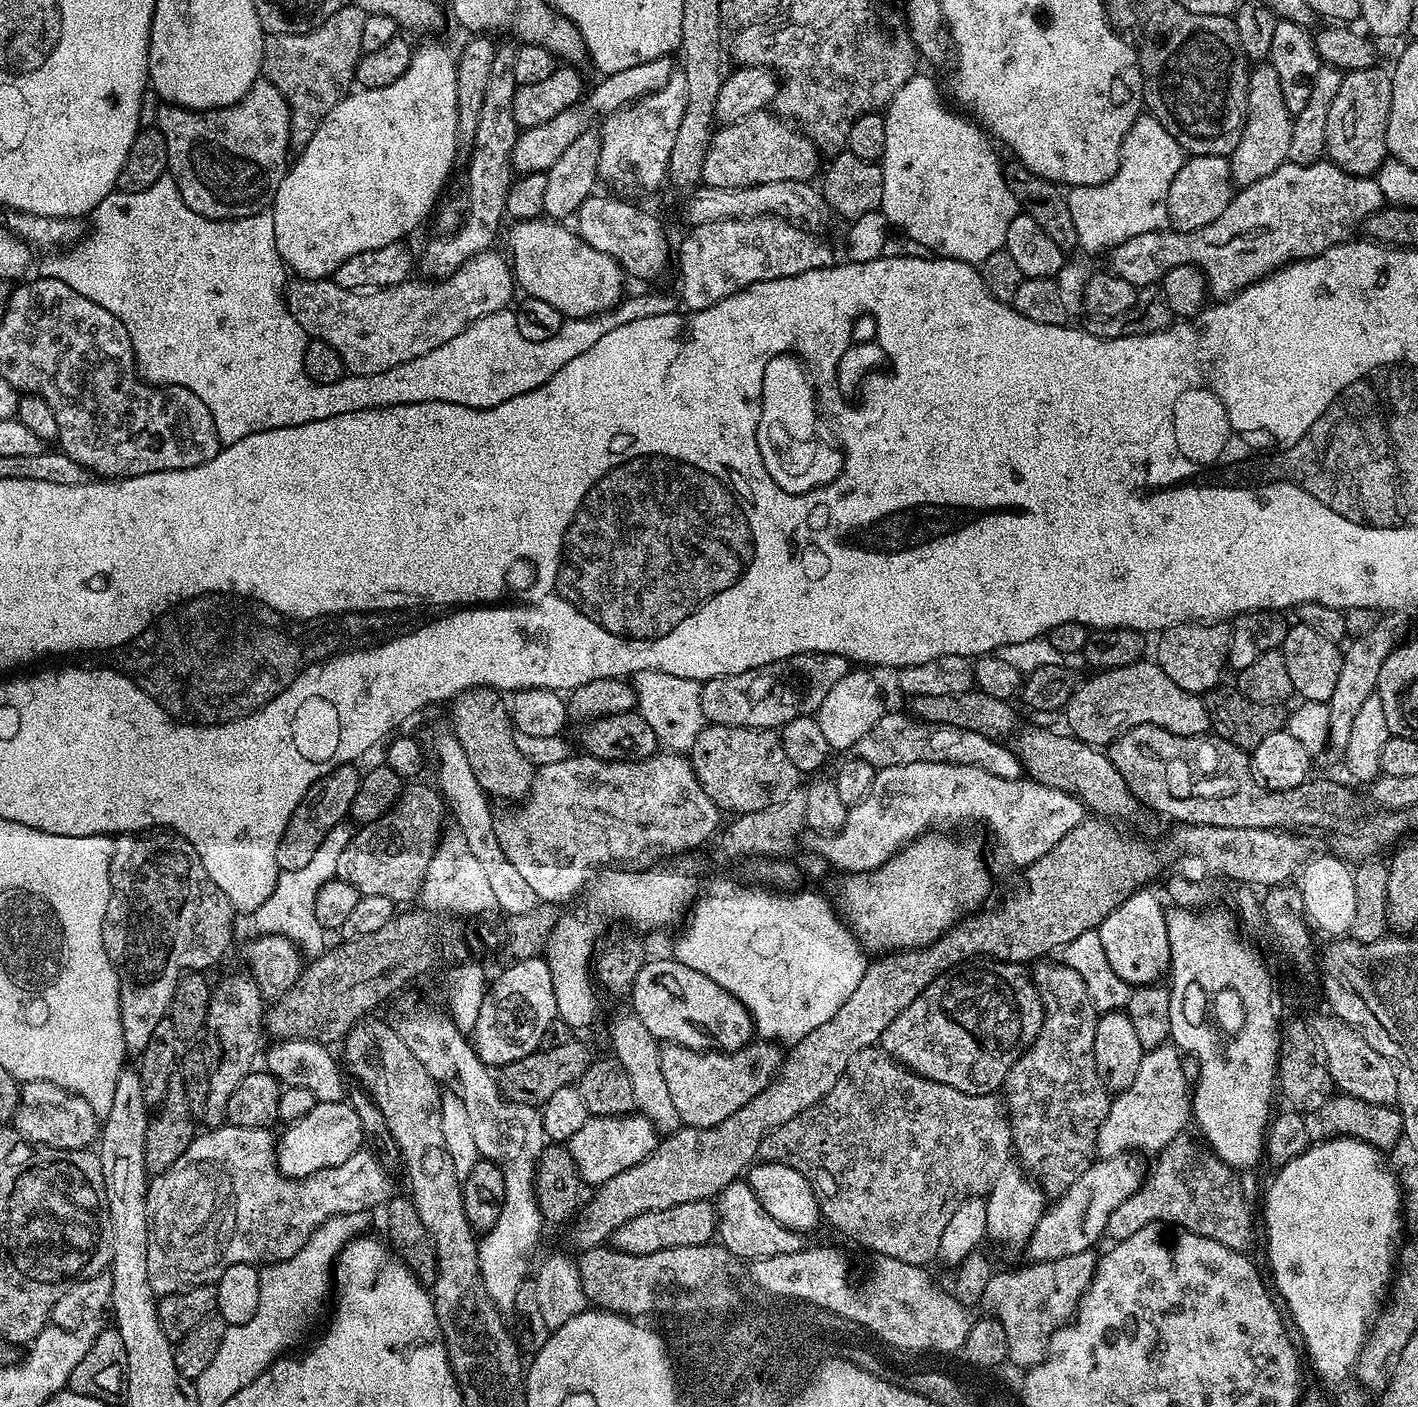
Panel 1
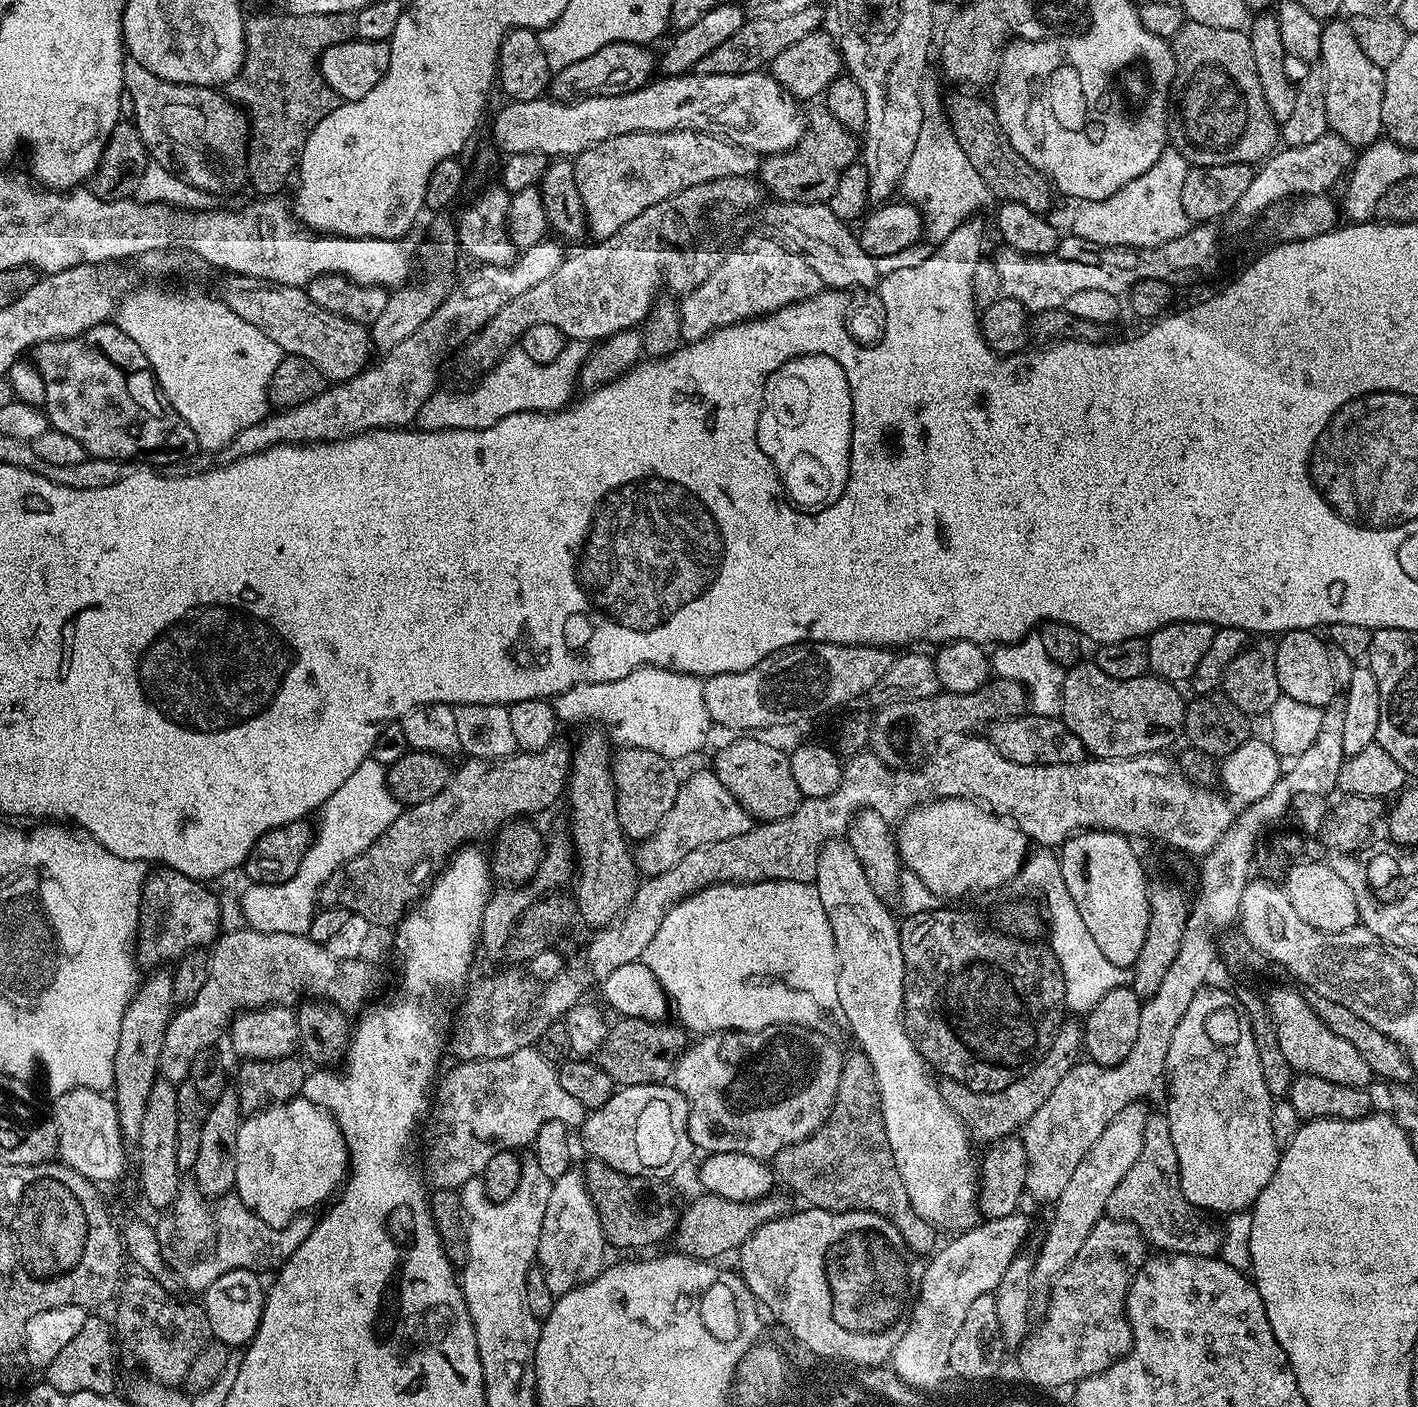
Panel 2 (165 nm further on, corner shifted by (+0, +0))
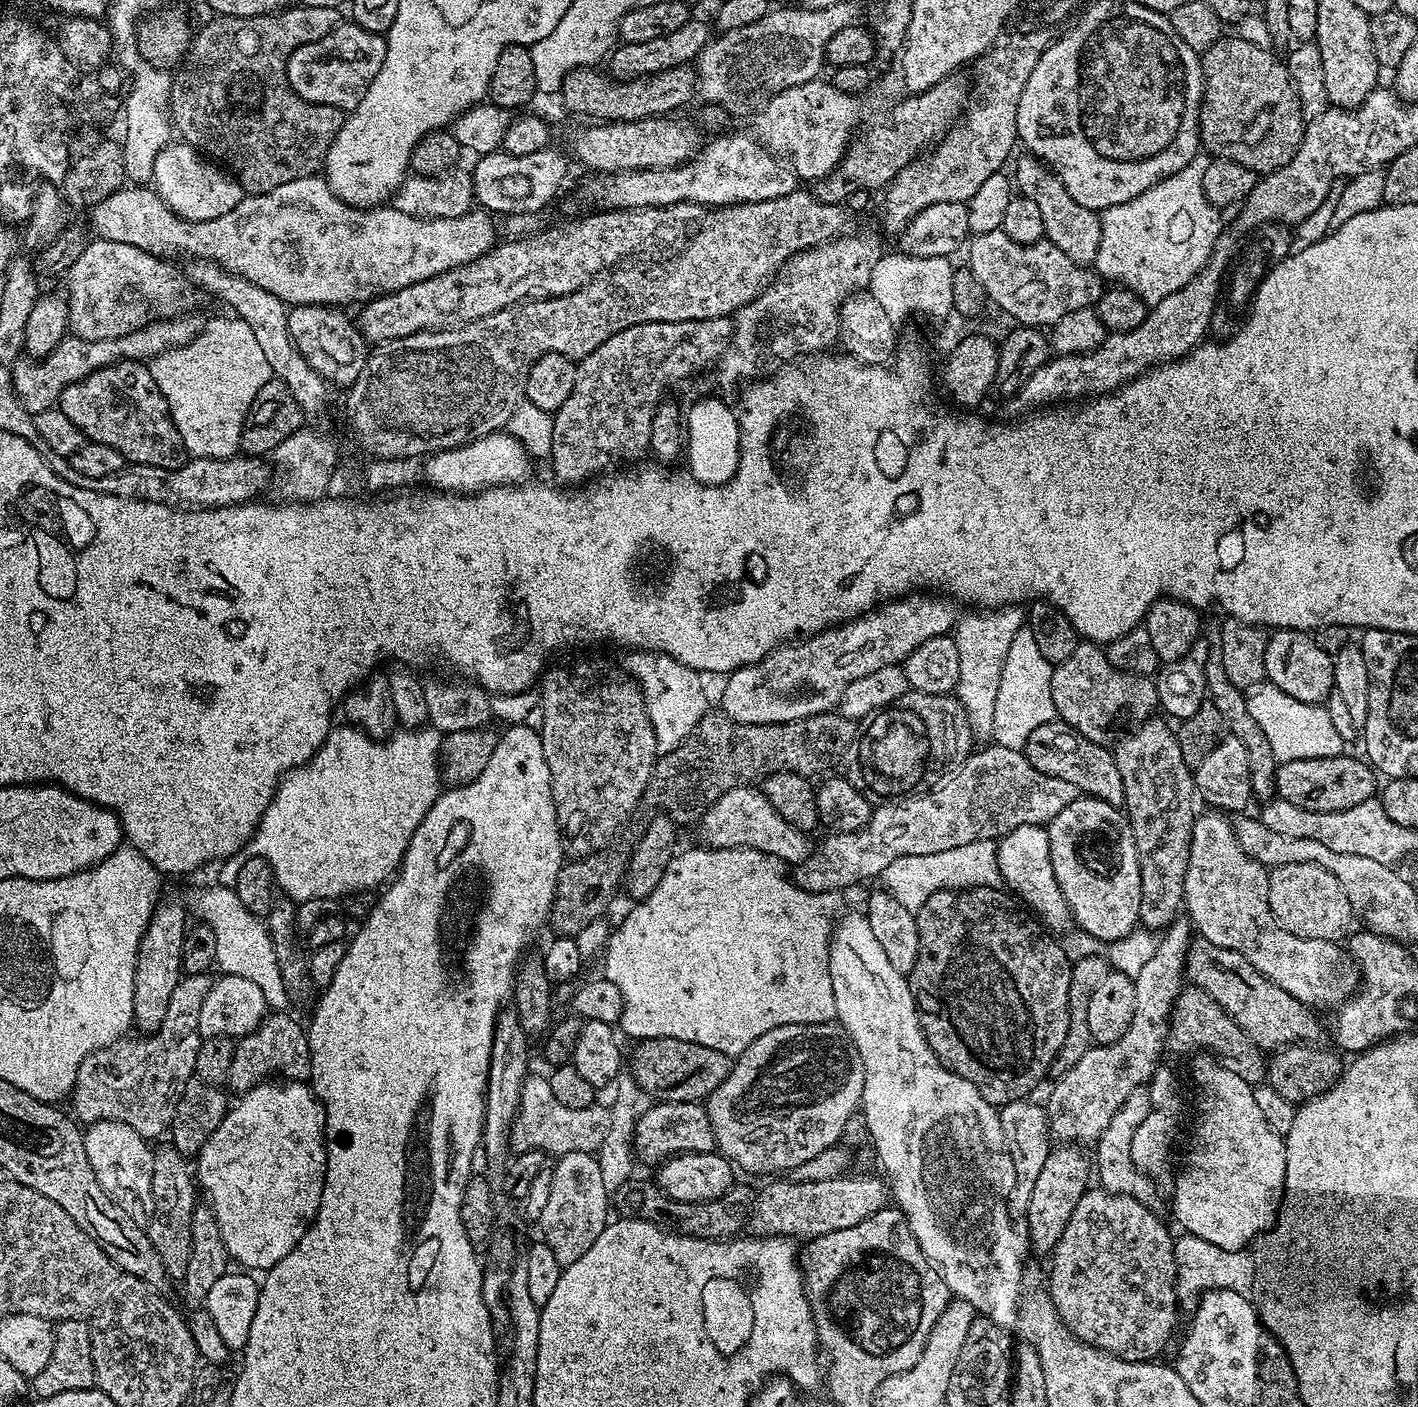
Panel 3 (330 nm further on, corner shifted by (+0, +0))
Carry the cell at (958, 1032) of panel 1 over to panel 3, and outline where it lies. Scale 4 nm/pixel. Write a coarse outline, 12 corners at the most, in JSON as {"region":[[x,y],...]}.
{"region":[[1000,886],[915,909],[930,1050],[1031,1097],[1070,1026],[1063,943]]}

